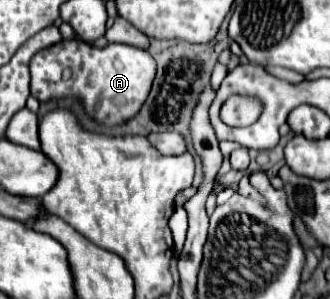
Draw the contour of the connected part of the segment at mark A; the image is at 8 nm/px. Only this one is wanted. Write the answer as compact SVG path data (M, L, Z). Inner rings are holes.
M61 40L55 46L37 52L31 60L31 96L39 102L69 94L77 96L83 100L85 110L107 126L123 124L139 112L151 90L153 78L153 56L147 50L119 42L111 42L105 48L91 48L83 40ZM67 66L73 68L73 76L69 80L63 78L63 70Z

